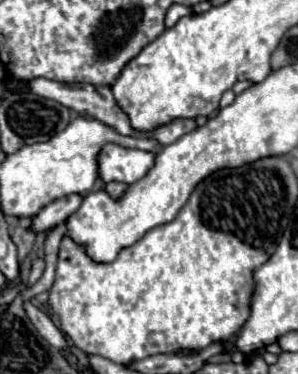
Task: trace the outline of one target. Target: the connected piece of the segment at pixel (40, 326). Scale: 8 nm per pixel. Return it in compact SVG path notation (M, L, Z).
M25 301L25 313L27 313L29 321L33 323L33 327L41 333L41 337L45 337L57 349L67 349L63 333L53 325L53 321L47 317L47 313L43 313L39 307L35 307L29 301Z

